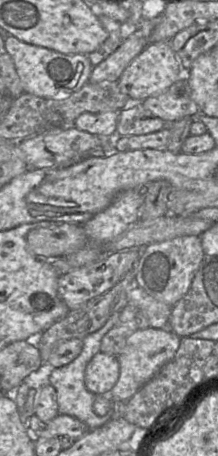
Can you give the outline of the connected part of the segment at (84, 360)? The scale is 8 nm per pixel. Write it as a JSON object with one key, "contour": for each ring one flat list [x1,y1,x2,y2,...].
{"contour":[[114,312,99,330,84,337,82,339,82,351,72,362,62,367,49,369,49,383,55,388,57,393,58,413,77,418,85,423,90,430,101,427,116,416,116,404,118,403,113,400,111,400,111,410,106,415,99,416,94,412,93,403,97,394,87,390,85,386,85,370,92,357,100,352,103,336,118,322,119,318,120,312]]}

